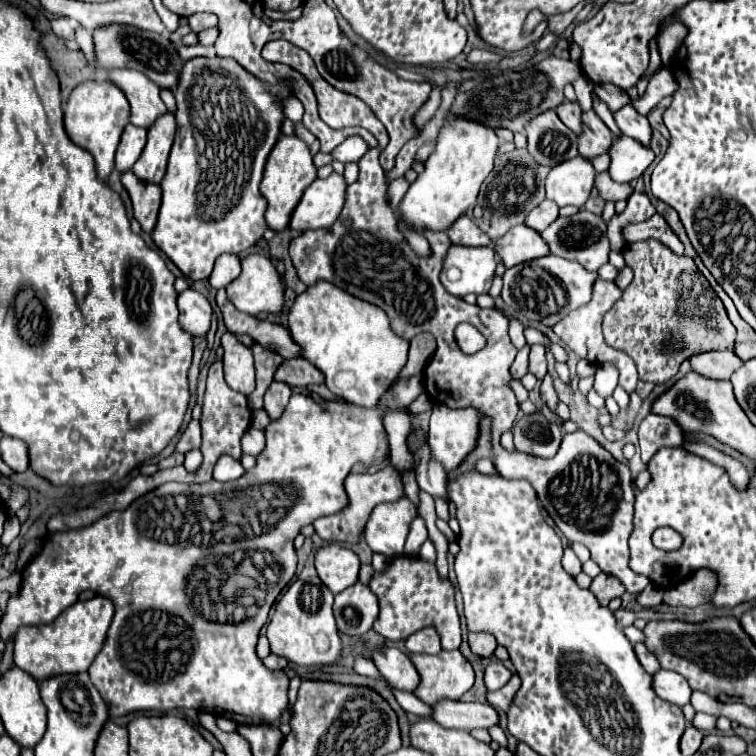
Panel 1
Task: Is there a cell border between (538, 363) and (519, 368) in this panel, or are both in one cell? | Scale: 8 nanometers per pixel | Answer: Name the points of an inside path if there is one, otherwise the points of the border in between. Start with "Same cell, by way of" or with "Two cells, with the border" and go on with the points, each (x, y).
Two cells, with the border (530, 346), (530, 353), (528, 356), (528, 368), (530, 373)

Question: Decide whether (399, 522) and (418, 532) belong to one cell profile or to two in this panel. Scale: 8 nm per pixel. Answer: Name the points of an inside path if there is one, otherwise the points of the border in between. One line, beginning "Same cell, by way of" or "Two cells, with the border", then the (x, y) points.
Two cells, with the border (405, 554), (405, 543), (407, 541), (407, 537), (409, 534), (411, 521), (413, 521), (413, 519), (415, 519), (415, 517), (419, 515)

